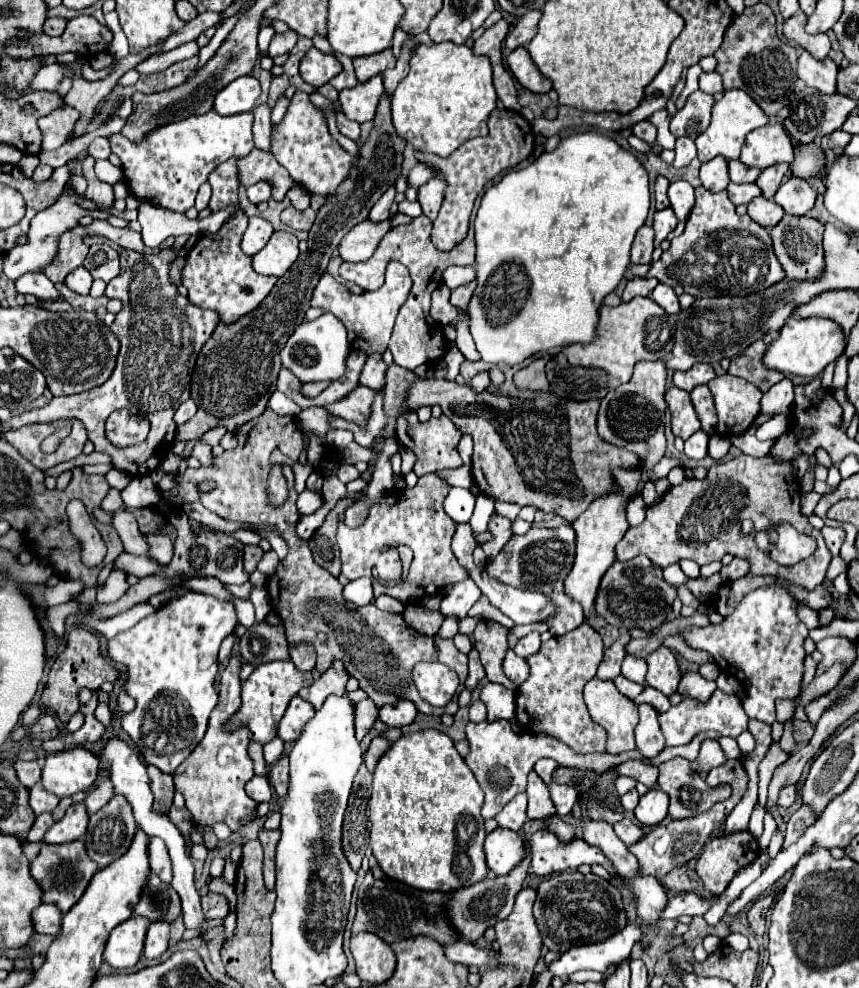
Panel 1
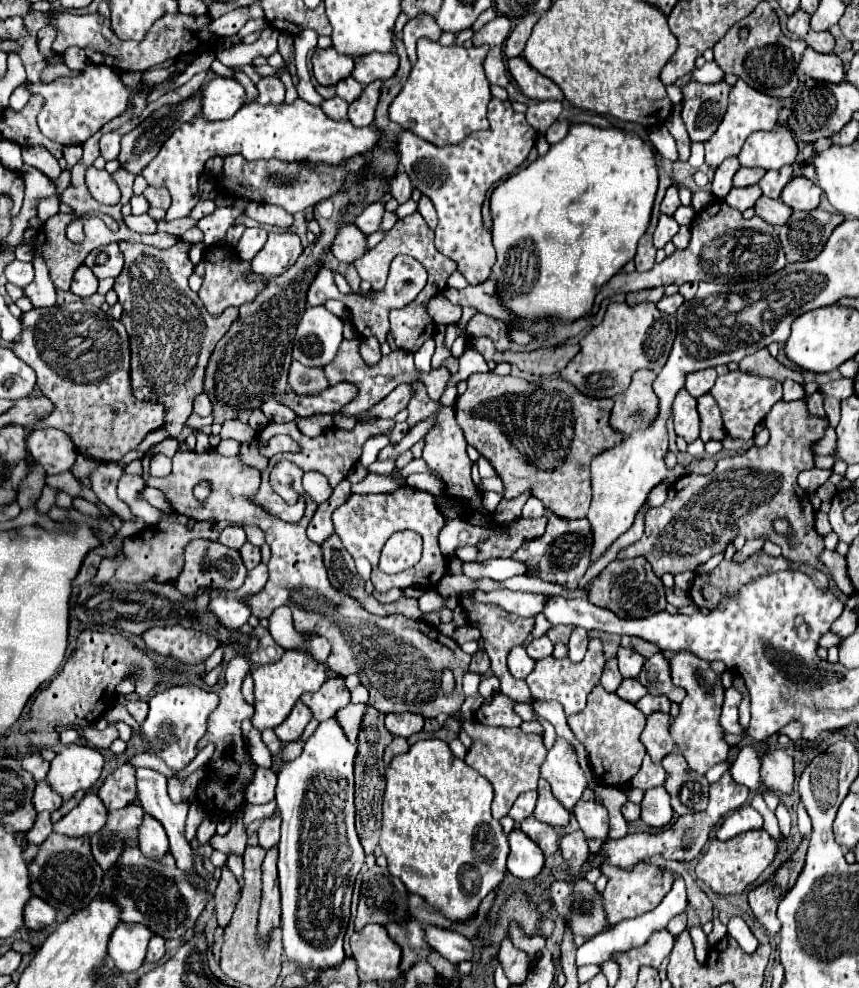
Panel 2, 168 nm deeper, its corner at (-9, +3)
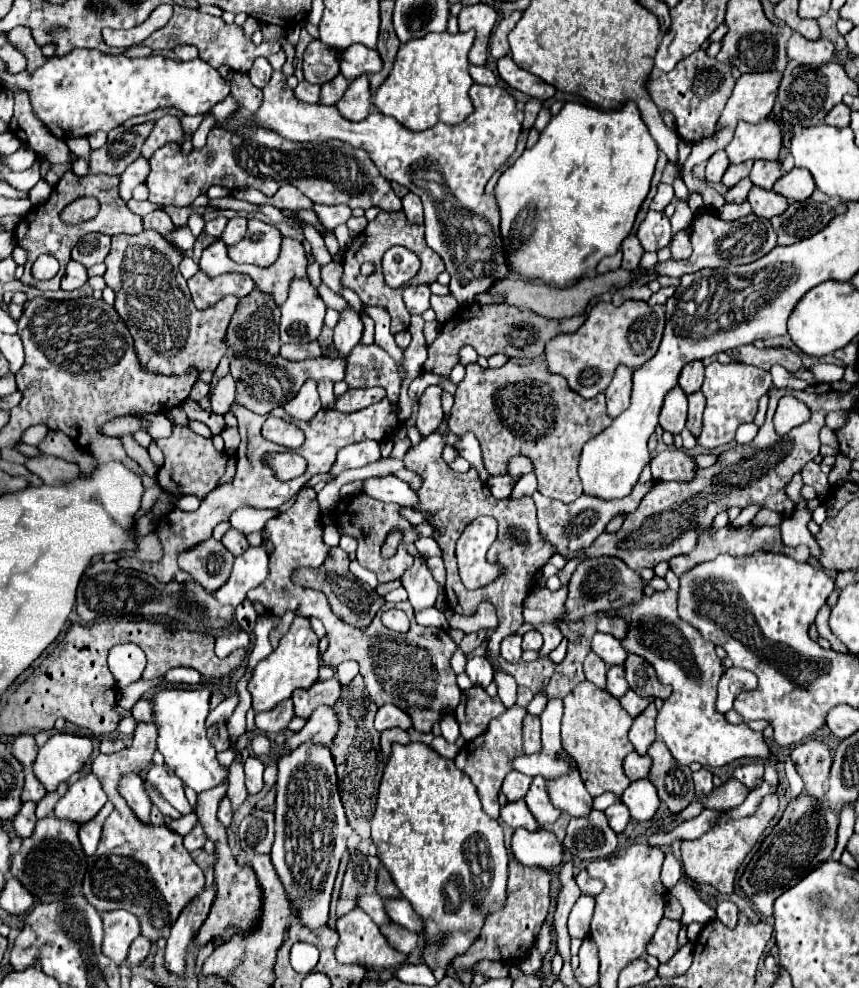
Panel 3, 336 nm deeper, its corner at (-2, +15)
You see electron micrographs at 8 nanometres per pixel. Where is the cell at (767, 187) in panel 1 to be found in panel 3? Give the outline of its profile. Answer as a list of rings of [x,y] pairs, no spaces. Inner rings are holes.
[[[757,160],[753,164],[753,170],[749,174],[751,182],[759,188],[771,190],[773,184],[781,178],[781,164],[779,162],[765,162],[765,160]]]

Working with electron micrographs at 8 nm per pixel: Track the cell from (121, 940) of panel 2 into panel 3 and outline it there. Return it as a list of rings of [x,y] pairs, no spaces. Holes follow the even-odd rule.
[[[111,910],[101,914],[105,926],[103,954],[115,964],[125,964],[131,942],[139,936],[139,920],[127,910]]]

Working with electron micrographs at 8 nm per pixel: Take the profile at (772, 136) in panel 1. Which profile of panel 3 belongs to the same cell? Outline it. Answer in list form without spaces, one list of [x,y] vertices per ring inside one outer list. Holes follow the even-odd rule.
[[[763,120],[759,124],[739,122],[733,140],[725,148],[731,164],[741,164],[747,160],[777,160],[779,150],[781,130],[773,120]]]

